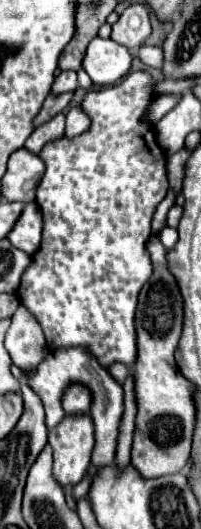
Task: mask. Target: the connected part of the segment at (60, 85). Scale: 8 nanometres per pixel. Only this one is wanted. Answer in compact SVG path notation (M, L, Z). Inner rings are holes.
M61 71L57 75L57 79L53 81L51 93L61 95L65 91L75 91L75 89L77 89L77 73L75 71Z

